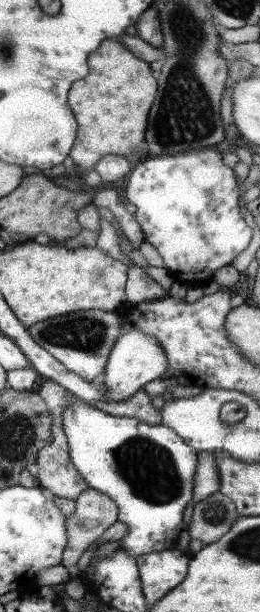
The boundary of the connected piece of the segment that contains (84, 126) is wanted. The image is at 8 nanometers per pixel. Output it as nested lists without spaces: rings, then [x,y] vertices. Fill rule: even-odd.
[[[112,38],[99,44],[97,51],[87,57],[87,65],[91,71],[83,79],[83,85],[71,85],[67,105],[76,121],[75,141],[68,155],[77,167],[89,171],[103,155],[133,157],[135,147],[145,135],[147,111],[155,99],[155,79],[147,63],[133,59],[129,49]]]

